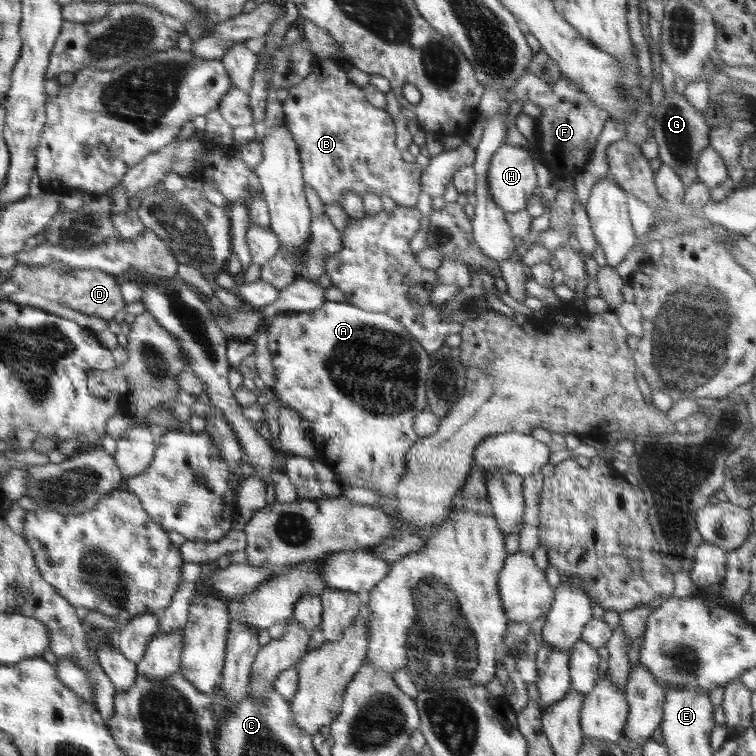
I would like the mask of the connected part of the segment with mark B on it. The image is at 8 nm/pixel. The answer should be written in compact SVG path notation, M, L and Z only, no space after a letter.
M317 58L311 74L289 90L286 100L281 102L287 129L298 145L305 184L316 190L324 204L340 205L341 194L347 190L355 192L362 199L373 190L379 196L387 194L396 204L415 206L421 192L420 167L396 148L395 121L386 110L376 108L366 100L363 90L348 79L341 61Z

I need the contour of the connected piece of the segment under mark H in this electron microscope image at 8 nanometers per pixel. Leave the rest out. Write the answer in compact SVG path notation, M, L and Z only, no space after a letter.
M504 143L494 152L487 168L487 185L491 199L498 208L506 213L515 213L526 209L526 202L534 194L537 186L535 163L536 159L533 158L530 151L522 146L511 146Z

